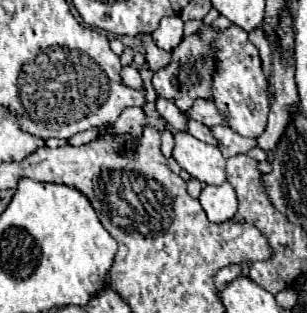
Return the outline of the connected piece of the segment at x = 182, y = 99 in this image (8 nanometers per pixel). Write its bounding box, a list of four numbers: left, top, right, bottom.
[152,27,218,111]

